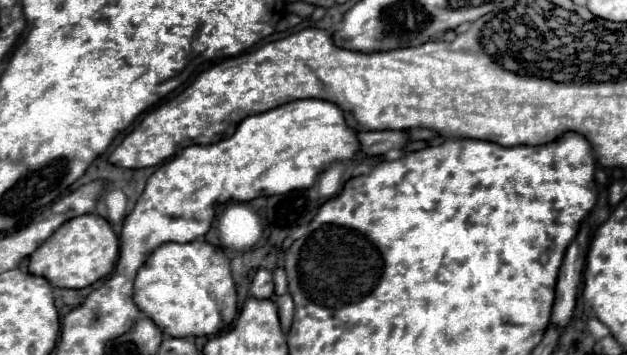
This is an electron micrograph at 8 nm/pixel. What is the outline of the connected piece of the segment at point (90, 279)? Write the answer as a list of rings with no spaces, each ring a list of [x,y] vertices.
[[[94,213],[74,217],[60,225],[32,255],[28,269],[32,275],[48,279],[54,287],[82,289],[112,273],[118,259],[118,237],[110,223]]]

